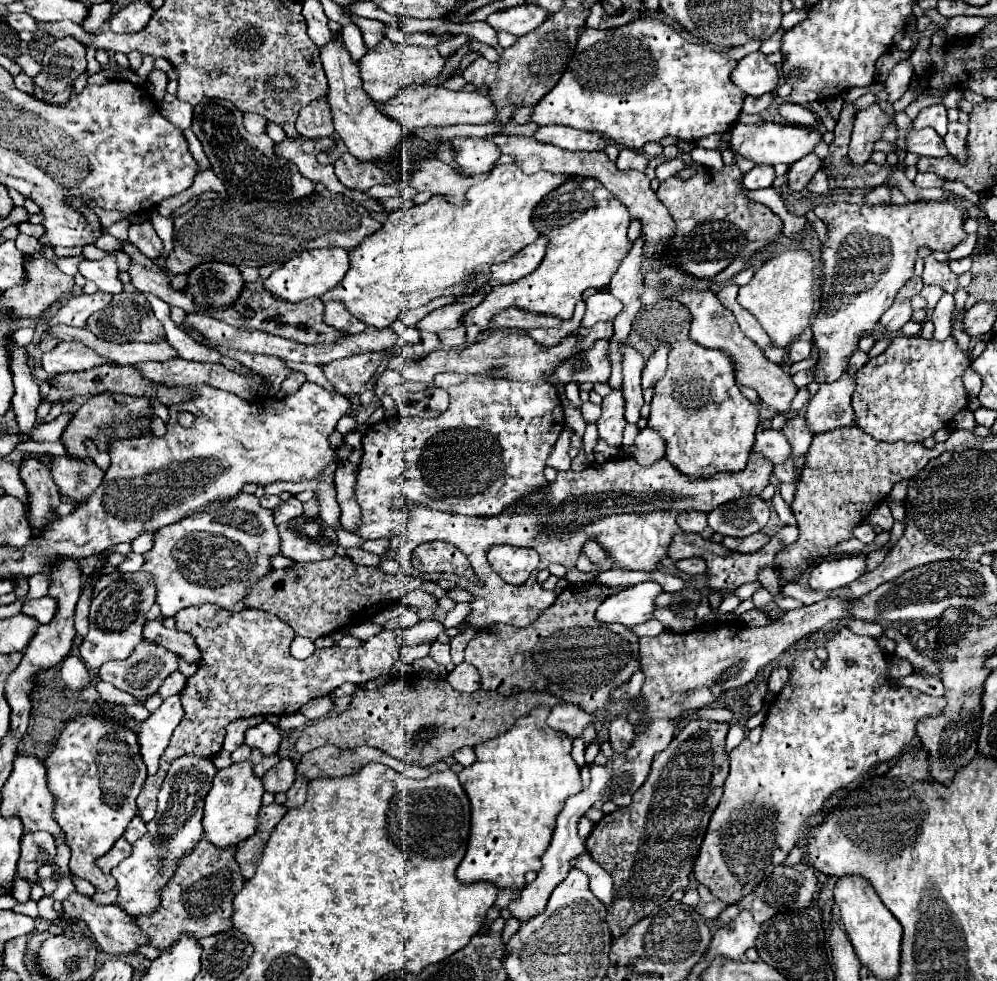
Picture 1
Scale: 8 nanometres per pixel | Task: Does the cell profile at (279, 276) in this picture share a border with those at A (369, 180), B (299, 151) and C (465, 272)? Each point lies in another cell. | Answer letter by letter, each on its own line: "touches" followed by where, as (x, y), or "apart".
A: apart
B: apart
C: touches (342, 278)

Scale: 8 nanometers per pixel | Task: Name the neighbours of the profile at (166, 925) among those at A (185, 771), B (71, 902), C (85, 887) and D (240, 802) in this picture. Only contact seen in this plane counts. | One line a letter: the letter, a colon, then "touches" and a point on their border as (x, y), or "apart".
A: touches (169, 879)
B: touches (142, 931)
C: apart
D: touches (218, 845)

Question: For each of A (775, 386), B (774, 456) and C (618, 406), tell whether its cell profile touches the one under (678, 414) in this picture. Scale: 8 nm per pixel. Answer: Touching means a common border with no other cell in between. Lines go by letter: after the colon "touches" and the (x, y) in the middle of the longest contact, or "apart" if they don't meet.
A: touches (719, 349)
B: touches (754, 440)
C: apart

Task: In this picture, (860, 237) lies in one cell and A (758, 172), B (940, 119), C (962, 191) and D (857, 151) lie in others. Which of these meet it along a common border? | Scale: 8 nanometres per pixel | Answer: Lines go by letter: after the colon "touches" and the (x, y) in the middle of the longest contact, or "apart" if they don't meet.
A: apart
B: apart
C: touches (955, 195)
D: apart

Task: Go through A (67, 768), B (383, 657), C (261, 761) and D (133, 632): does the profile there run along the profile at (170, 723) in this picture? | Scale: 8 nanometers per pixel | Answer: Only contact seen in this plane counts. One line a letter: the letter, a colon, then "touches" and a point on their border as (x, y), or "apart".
A: touches (140, 753)
B: touches (171, 735)
C: apart
D: apart

